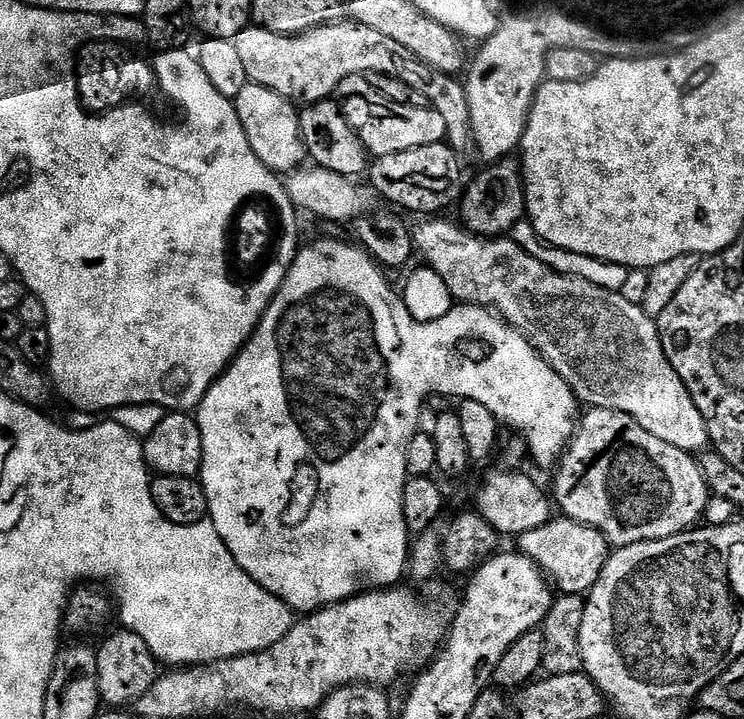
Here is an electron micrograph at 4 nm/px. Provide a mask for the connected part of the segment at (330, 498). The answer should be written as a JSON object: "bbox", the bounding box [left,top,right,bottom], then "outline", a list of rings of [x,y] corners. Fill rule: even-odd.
{"bbox":[194,240,578,614],"outline":[[[316,240],[313,244],[305,243],[303,247],[297,251],[296,255],[291,257],[288,265],[288,273],[286,278],[280,281],[280,289],[276,291],[276,295],[273,296],[270,303],[268,303],[268,309],[264,311],[264,316],[260,320],[259,326],[256,327],[255,332],[252,334],[252,339],[236,353],[231,364],[224,369],[223,372],[217,376],[216,381],[210,386],[208,393],[202,398],[200,407],[195,409],[194,415],[196,417],[196,424],[200,428],[202,434],[202,466],[200,467],[199,481],[201,486],[204,488],[206,494],[206,502],[208,503],[208,516],[212,521],[212,525],[218,530],[218,534],[222,538],[222,542],[226,542],[226,546],[230,550],[230,554],[238,562],[238,566],[242,566],[242,570],[246,570],[248,576],[254,578],[254,582],[258,582],[266,591],[272,592],[283,602],[288,605],[289,608],[295,610],[300,614],[311,614],[327,605],[338,604],[342,600],[348,600],[352,596],[359,596],[362,592],[371,592],[373,590],[387,590],[393,586],[401,583],[400,579],[405,579],[406,569],[408,567],[408,554],[410,551],[410,533],[406,526],[406,518],[402,518],[402,490],[404,489],[404,483],[408,481],[408,467],[406,466],[406,446],[410,446],[410,438],[414,438],[414,434],[421,427],[420,424],[420,411],[424,408],[424,399],[433,392],[436,396],[456,396],[455,398],[463,398],[465,400],[473,400],[474,402],[482,402],[482,406],[486,406],[486,410],[490,410],[490,414],[494,414],[497,420],[500,421],[501,425],[507,426],[508,424],[512,428],[517,428],[518,431],[524,434],[524,440],[528,443],[528,448],[532,451],[532,456],[541,464],[542,467],[548,468],[557,463],[560,457],[564,455],[566,451],[566,445],[569,440],[572,439],[577,427],[578,427],[578,412],[576,416],[576,407],[578,407],[578,401],[576,393],[573,392],[572,388],[564,379],[562,379],[553,368],[544,361],[544,357],[537,352],[534,345],[527,340],[526,337],[520,333],[519,330],[512,327],[507,320],[501,318],[495,311],[487,308],[482,308],[474,304],[467,302],[461,303],[459,306],[453,306],[445,316],[438,318],[434,322],[418,322],[410,314],[410,310],[406,310],[403,299],[398,295],[394,289],[388,285],[385,269],[381,268],[372,256],[364,251],[363,247],[359,243],[353,242],[353,244],[347,244],[344,240]],[[312,292],[340,292],[340,296],[344,296],[344,304],[360,304],[360,308],[352,308],[352,312],[356,312],[356,320],[352,320],[352,316],[348,316],[348,324],[372,324],[372,328],[360,328],[360,332],[356,332],[356,336],[352,336],[352,340],[356,340],[356,344],[344,344],[344,348],[348,348],[348,352],[340,352],[338,350],[338,342],[340,340],[324,340],[324,344],[328,344],[328,348],[332,348],[332,352],[328,352],[328,356],[324,356],[324,368],[328,368],[328,372],[332,372],[332,376],[336,376],[336,364],[340,364],[340,357],[346,361],[348,367],[352,370],[358,366],[358,369],[364,373],[364,376],[354,376],[354,380],[364,380],[364,384],[374,384],[374,368],[372,367],[372,340],[376,343],[376,348],[380,351],[380,356],[384,359],[384,368],[388,371],[388,392],[381,391],[379,393],[379,400],[384,404],[384,408],[364,408],[364,412],[360,412],[360,408],[352,408],[352,400],[348,400],[348,404],[344,404],[344,400],[340,400],[340,412],[336,412],[336,400],[332,400],[332,392],[328,392],[326,388],[316,388],[316,376],[320,376],[320,372],[316,372],[316,368],[320,368],[320,355],[322,352],[316,352],[316,344],[320,344],[320,340],[316,340],[316,336],[320,336],[320,328],[316,328],[316,324],[312,324],[312,320],[320,320],[320,316],[312,316],[312,312],[320,312],[320,308],[316,308],[316,304],[312,304]]]}

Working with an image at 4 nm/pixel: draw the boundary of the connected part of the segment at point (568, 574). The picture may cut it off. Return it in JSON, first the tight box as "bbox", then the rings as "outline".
{"bbox":[518,518,610,596],"outline":[[[553,518],[538,526],[538,530],[526,530],[526,534],[518,537],[518,548],[537,564],[553,585],[560,584],[559,591],[565,596],[591,592],[610,555],[608,539],[599,530],[567,518]]]}

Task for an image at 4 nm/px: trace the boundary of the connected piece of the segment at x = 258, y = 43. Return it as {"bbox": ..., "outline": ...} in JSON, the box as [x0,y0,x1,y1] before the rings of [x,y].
{"bbox":[235,22,473,154],"outline":[[[337,22],[294,36],[283,36],[280,32],[249,26],[236,35],[235,41],[249,81],[274,90],[274,94],[282,94],[282,98],[297,106],[329,99],[336,87],[348,76],[377,72],[398,78],[406,82],[406,86],[414,86],[414,90],[428,99],[432,111],[446,118],[446,143],[455,152],[465,154],[464,152],[473,151],[467,87],[461,81],[459,84],[456,76],[447,76],[445,72],[434,70],[434,66],[426,66],[426,62],[406,50],[406,46],[378,34],[378,30],[370,30],[370,26]]]}

